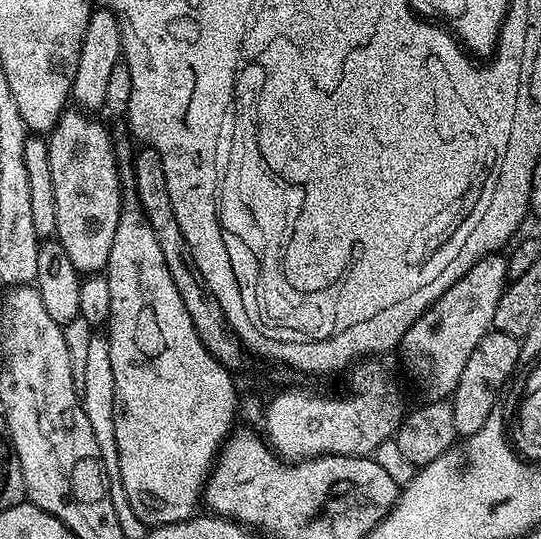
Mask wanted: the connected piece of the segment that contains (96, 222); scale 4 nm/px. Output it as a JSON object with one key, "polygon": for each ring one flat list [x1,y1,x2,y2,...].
{"polygon":[[64,110,46,137,49,146,49,166,53,170,53,198,57,198,57,226,55,227,54,239,61,242,65,254,69,254,69,259,72,260,73,266,80,274,99,274,106,269,109,262,109,250,113,250,113,234,117,234,119,215,123,213,125,207,124,201,119,201,119,168,115,165,115,148,111,145,111,136,107,133,106,126,94,118,96,118,94,115,88,114,86,111]]}

